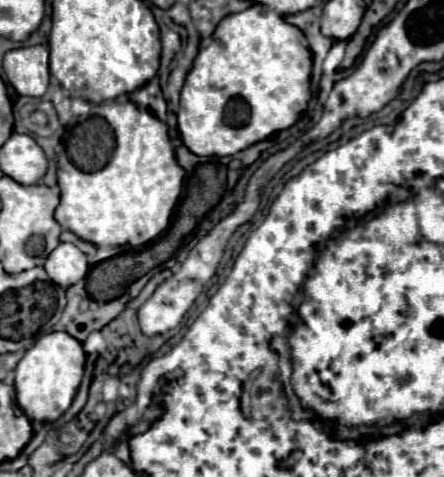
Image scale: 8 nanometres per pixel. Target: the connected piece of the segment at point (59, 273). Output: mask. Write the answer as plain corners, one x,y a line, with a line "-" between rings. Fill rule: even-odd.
59,244
45,262
45,272
61,288
69,288
89,272
87,256
75,244

